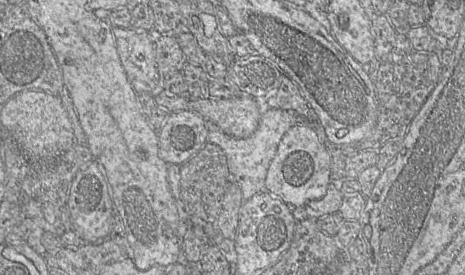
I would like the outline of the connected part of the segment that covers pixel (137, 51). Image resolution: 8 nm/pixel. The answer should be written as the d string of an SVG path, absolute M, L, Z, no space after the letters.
M113 26L117 51L127 77L139 96L150 94L154 97L164 90L157 70L155 42L152 33L137 33L133 30Z

